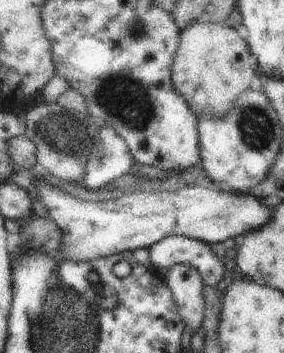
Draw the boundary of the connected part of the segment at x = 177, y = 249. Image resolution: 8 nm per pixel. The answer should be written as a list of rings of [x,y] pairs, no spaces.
[[[181,235],[169,236],[151,248],[151,261],[167,271],[175,265],[193,265],[200,270],[205,285],[213,288],[221,285],[227,275],[227,265],[213,244]]]

